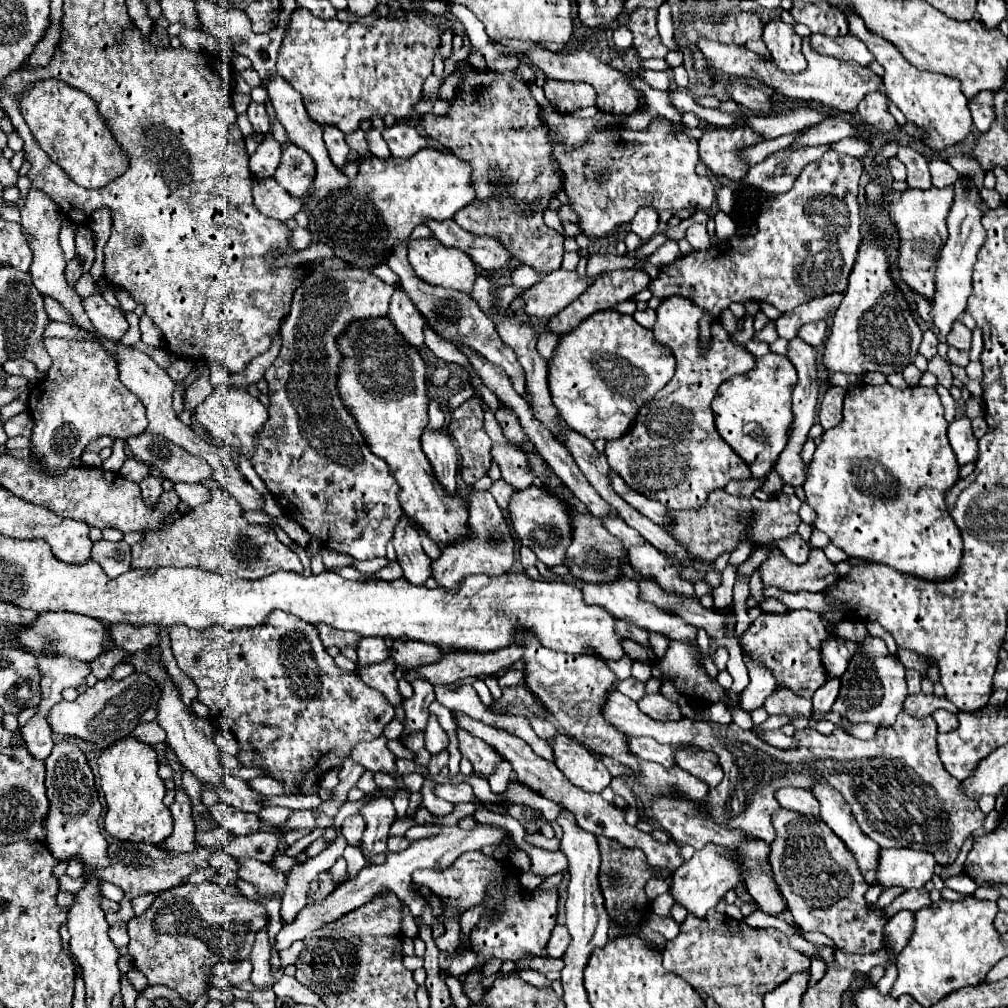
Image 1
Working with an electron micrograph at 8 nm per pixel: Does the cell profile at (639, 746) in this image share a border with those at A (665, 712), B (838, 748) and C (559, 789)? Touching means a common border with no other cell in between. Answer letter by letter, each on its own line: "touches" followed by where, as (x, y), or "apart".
A: apart
B: touches (656, 740)
C: apart

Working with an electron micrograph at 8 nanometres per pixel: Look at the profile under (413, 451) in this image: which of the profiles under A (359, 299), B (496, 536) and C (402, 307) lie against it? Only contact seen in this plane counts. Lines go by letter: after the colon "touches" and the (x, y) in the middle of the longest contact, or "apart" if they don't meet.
A: touches (353, 415)
B: touches (468, 525)
C: touches (404, 338)

